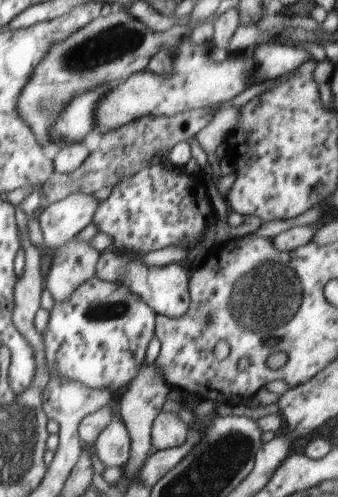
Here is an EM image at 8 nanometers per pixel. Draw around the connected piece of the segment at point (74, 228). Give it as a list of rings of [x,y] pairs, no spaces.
[[[75,192],[45,207],[38,218],[44,247],[55,250],[57,246],[75,238],[85,226],[93,222],[97,206],[99,202],[93,194]]]

